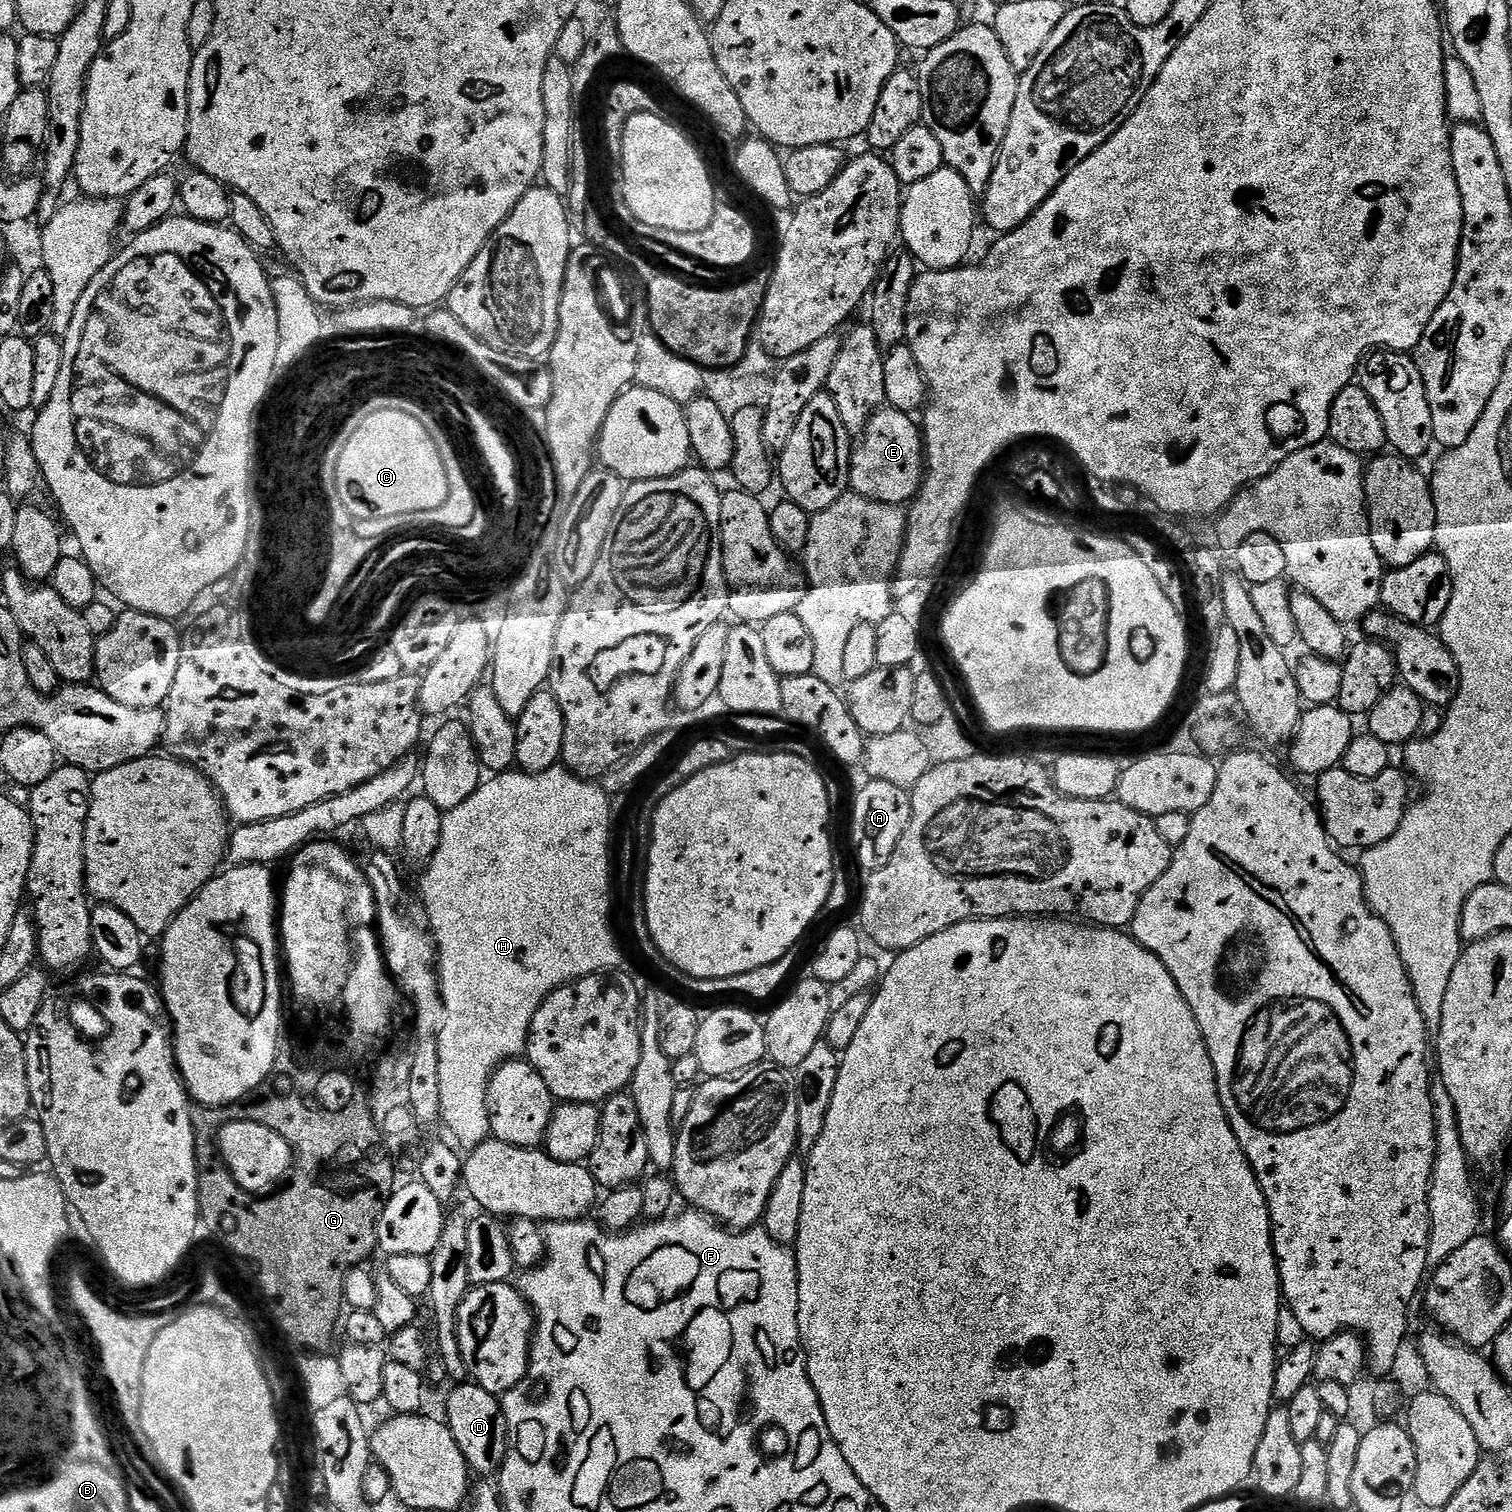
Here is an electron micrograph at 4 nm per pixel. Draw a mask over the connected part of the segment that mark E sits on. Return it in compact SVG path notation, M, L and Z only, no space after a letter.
M881 407L870 418L864 427L862 435L855 441L852 450L852 465L848 467L848 483L851 491L858 493L862 498L870 498L874 502L883 504L907 505L916 499L920 493L926 475L924 462L924 434L919 423L916 424L907 412L899 412L897 408Z

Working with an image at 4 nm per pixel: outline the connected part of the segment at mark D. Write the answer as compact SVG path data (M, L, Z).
M462 1382L450 1394L446 1402L445 1421L459 1449L466 1458L469 1469L480 1478L495 1477L505 1462L508 1452L508 1420L503 1405L489 1391L474 1382Z

